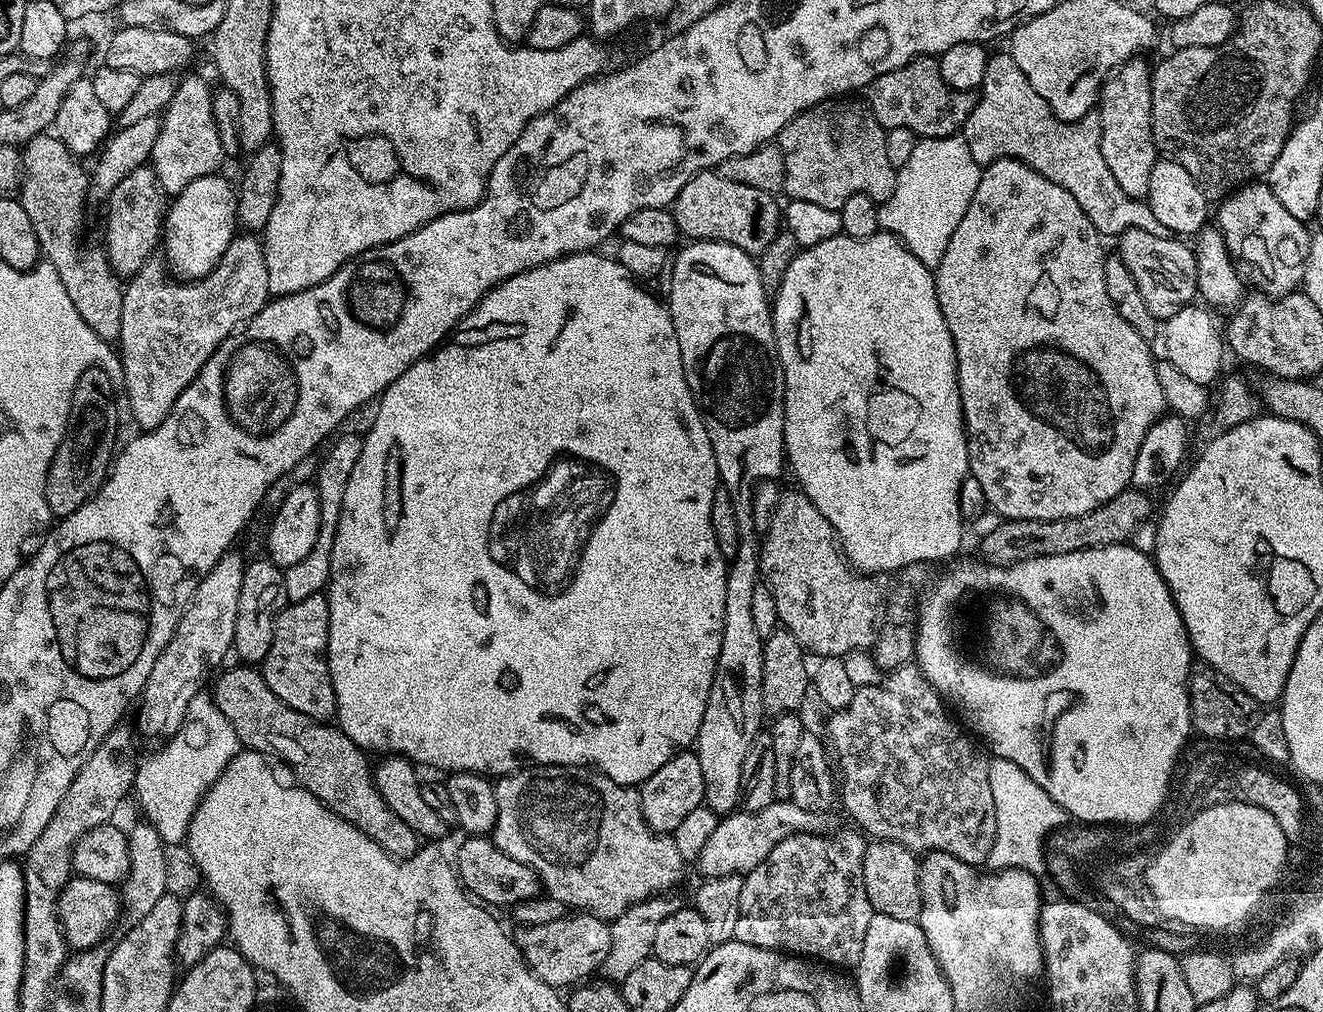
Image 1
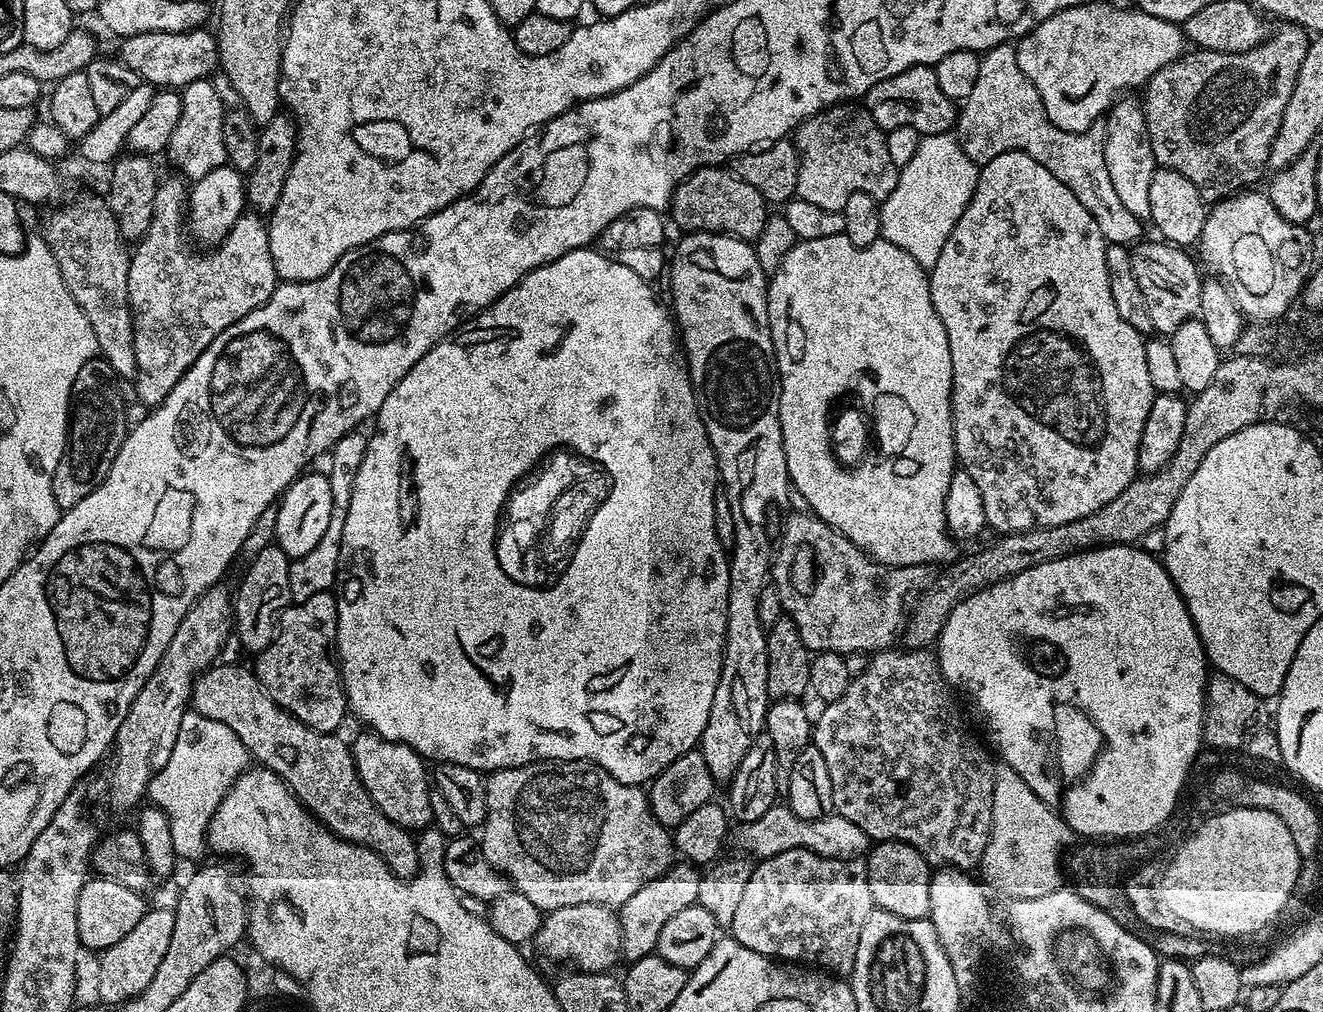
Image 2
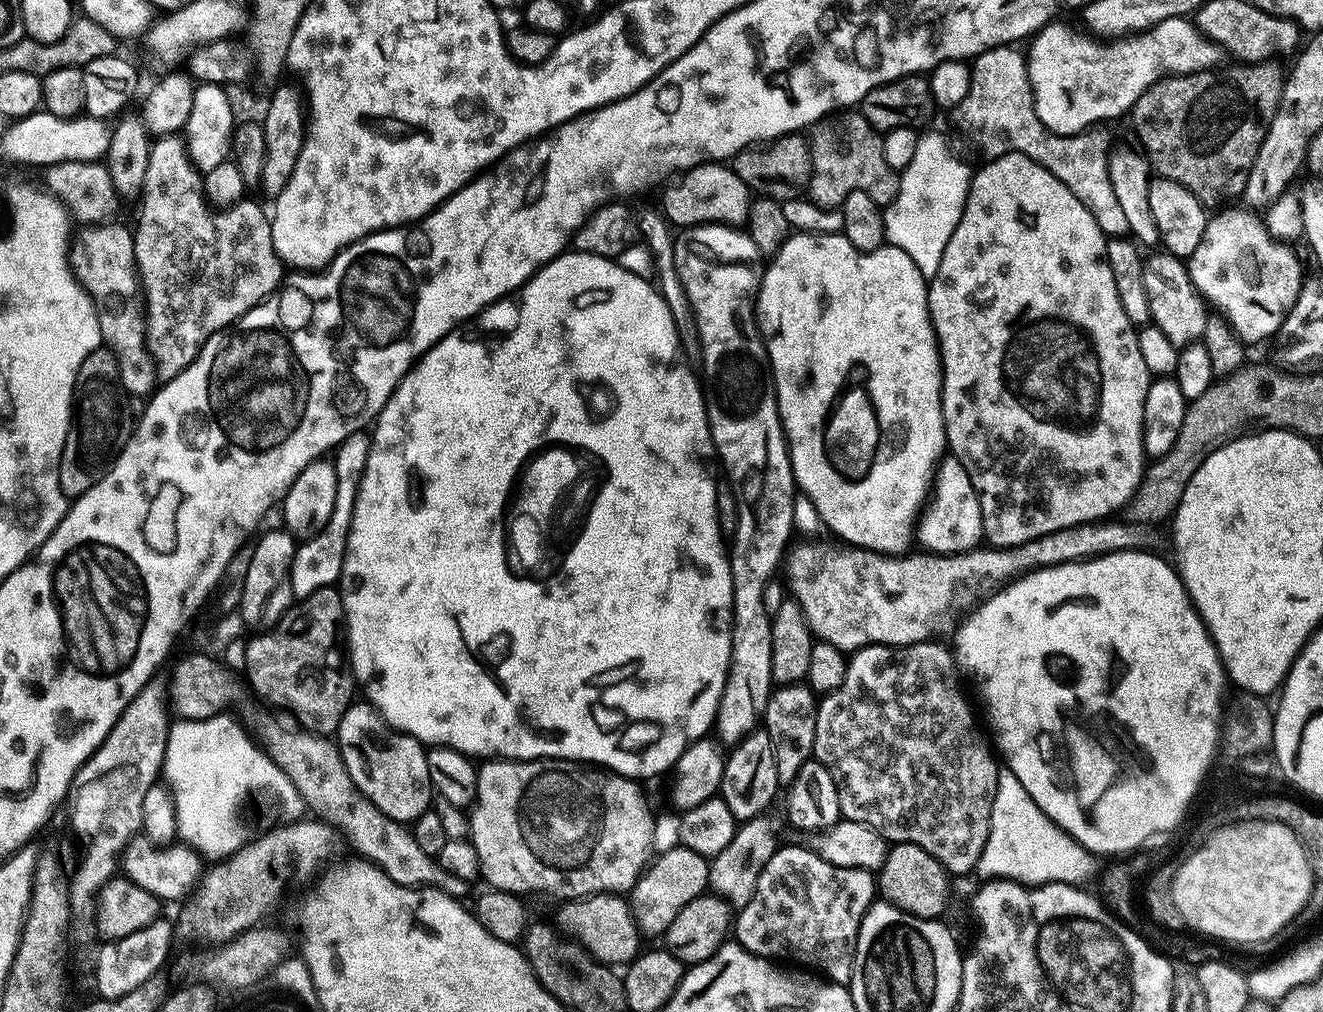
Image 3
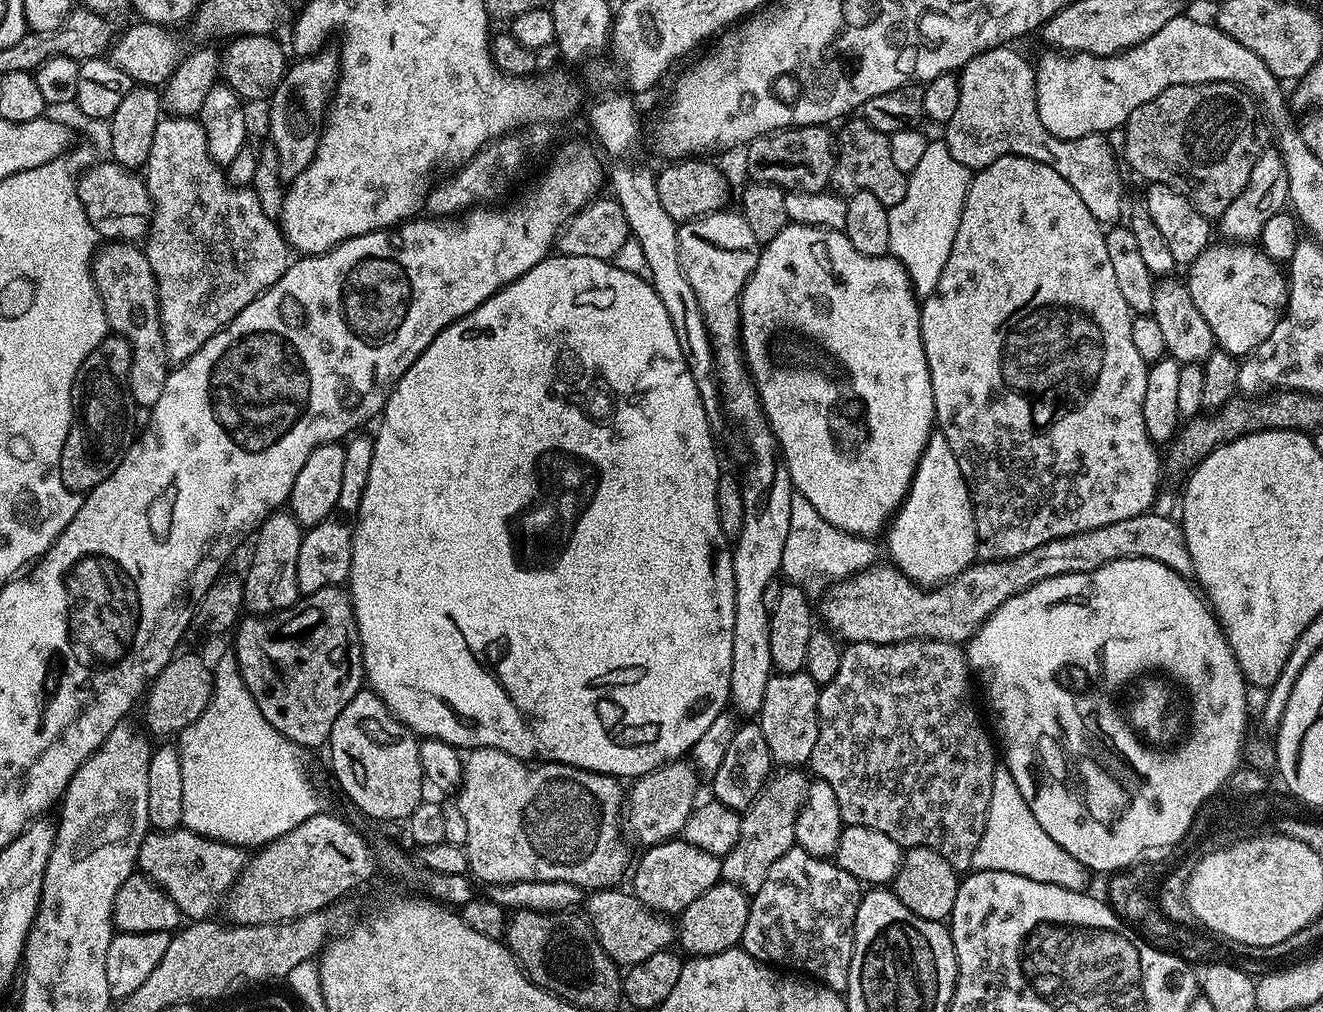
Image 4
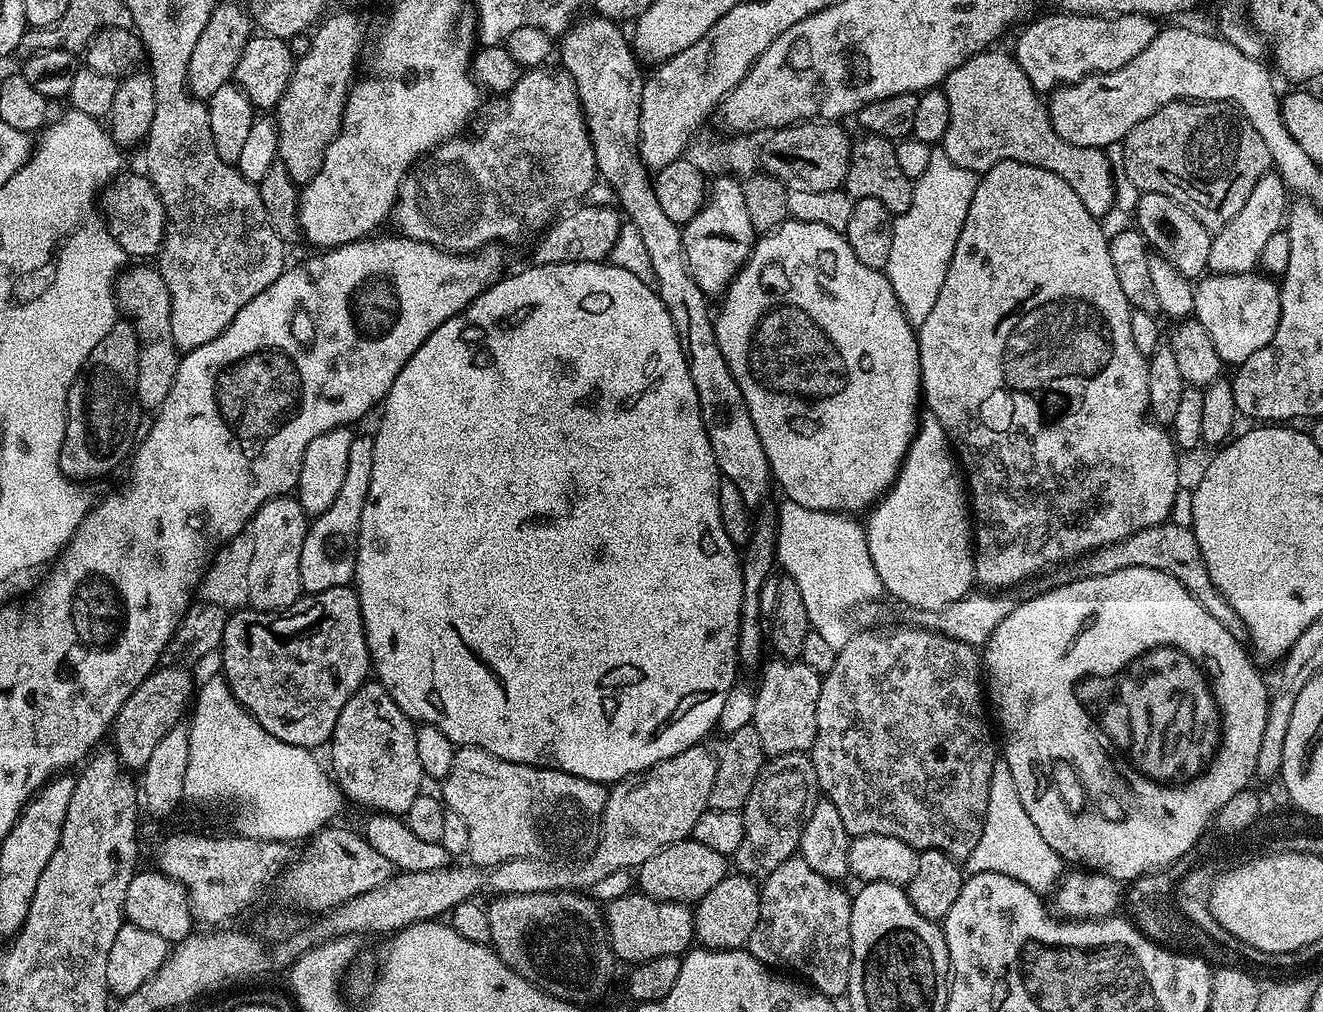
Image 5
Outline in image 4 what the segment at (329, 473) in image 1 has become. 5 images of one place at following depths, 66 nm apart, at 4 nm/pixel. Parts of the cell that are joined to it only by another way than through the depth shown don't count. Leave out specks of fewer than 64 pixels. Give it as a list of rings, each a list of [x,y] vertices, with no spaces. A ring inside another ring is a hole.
[[[356,434],[344,444],[346,462],[342,469],[342,487],[338,493],[336,512],[320,524],[307,529],[300,537],[298,550],[298,586],[301,593],[317,592],[323,588],[334,588],[343,585],[348,578],[350,558],[352,557],[351,517],[360,508],[362,494],[366,490],[366,478],[370,478],[370,462],[374,462],[373,437]],[[344,516],[348,516],[348,520]]]

